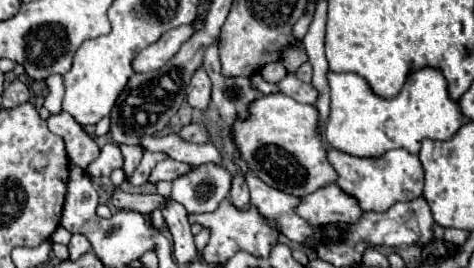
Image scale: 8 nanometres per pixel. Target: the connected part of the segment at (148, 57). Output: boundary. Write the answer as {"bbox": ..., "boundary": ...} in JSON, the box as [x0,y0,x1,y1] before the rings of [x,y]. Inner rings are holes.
{"bbox":[131,25,193,73],"boundary":[[[181,25],[177,29],[167,31],[165,35],[161,35],[161,39],[157,43],[139,51],[139,55],[131,63],[133,71],[149,73],[149,71],[161,69],[179,51],[181,43],[185,43],[191,35],[193,35],[193,25]]]}

